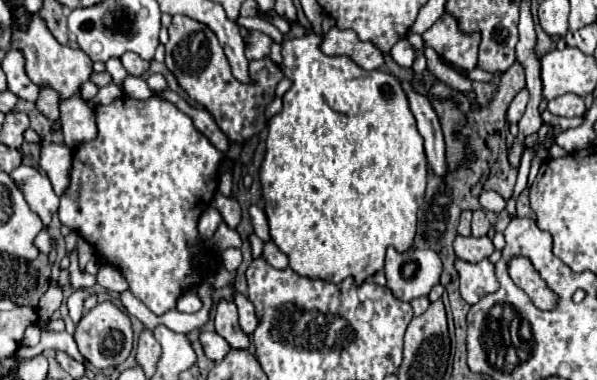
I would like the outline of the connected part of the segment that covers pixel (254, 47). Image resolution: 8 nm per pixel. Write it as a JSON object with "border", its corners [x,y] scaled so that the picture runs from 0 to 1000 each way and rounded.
{"border":[[[420,82],[417,103],[414,103],[414,124],[410,124],[410,145],[414,155],[437,155],[451,145],[451,124],[454,124],[454,103],[434,82]]]}

